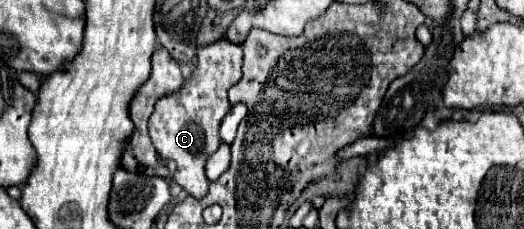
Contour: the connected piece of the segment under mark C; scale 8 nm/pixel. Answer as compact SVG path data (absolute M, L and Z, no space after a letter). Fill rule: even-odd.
M227 39L209 47L201 47L197 53L197 69L191 79L185 81L181 91L159 99L149 119L149 135L157 153L161 155L161 159L173 159L177 163L173 179L195 199L203 199L207 195L209 179L205 175L205 163L207 157L221 145L219 121L223 121L223 117L231 109L227 91L241 77L241 61L241 47Z

